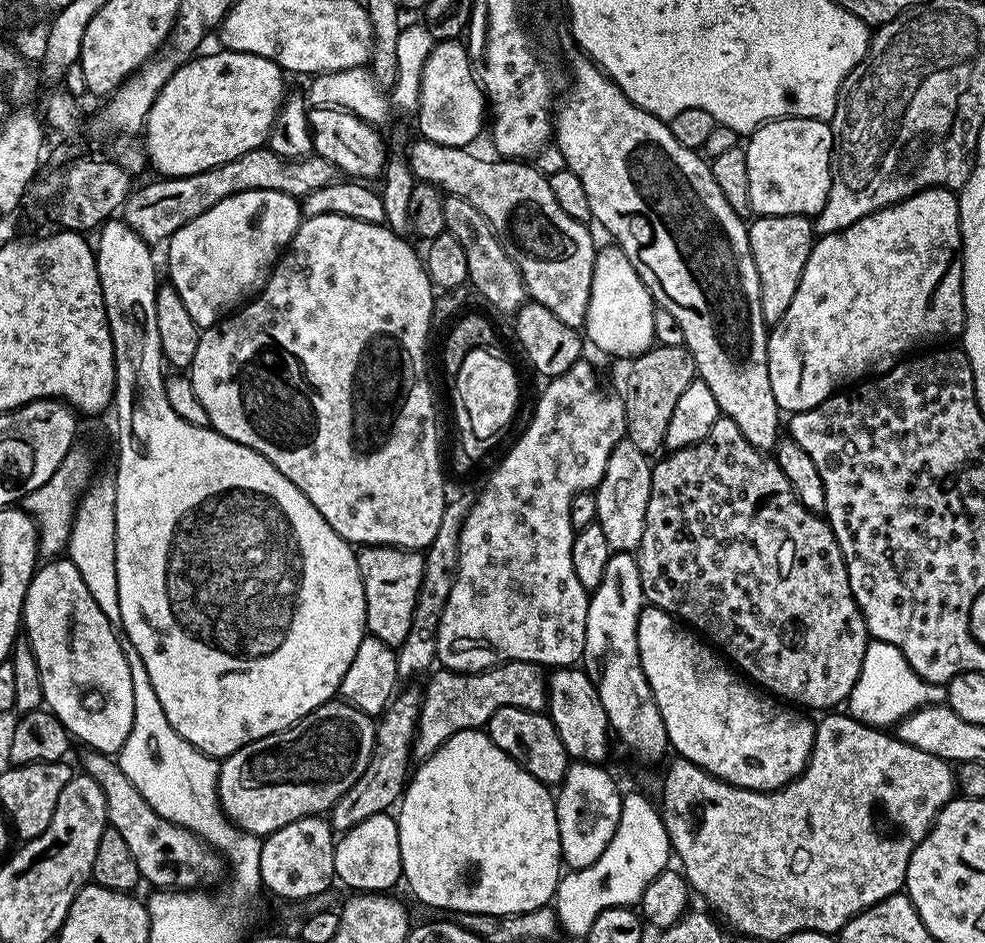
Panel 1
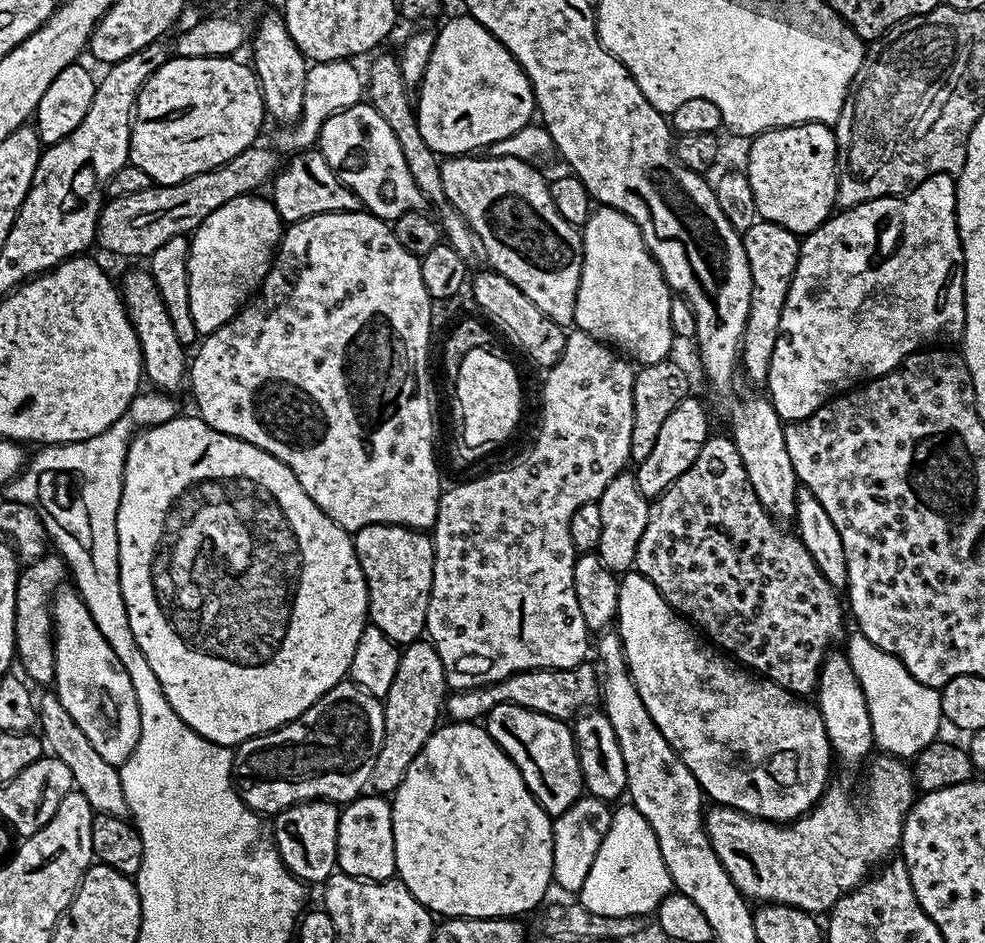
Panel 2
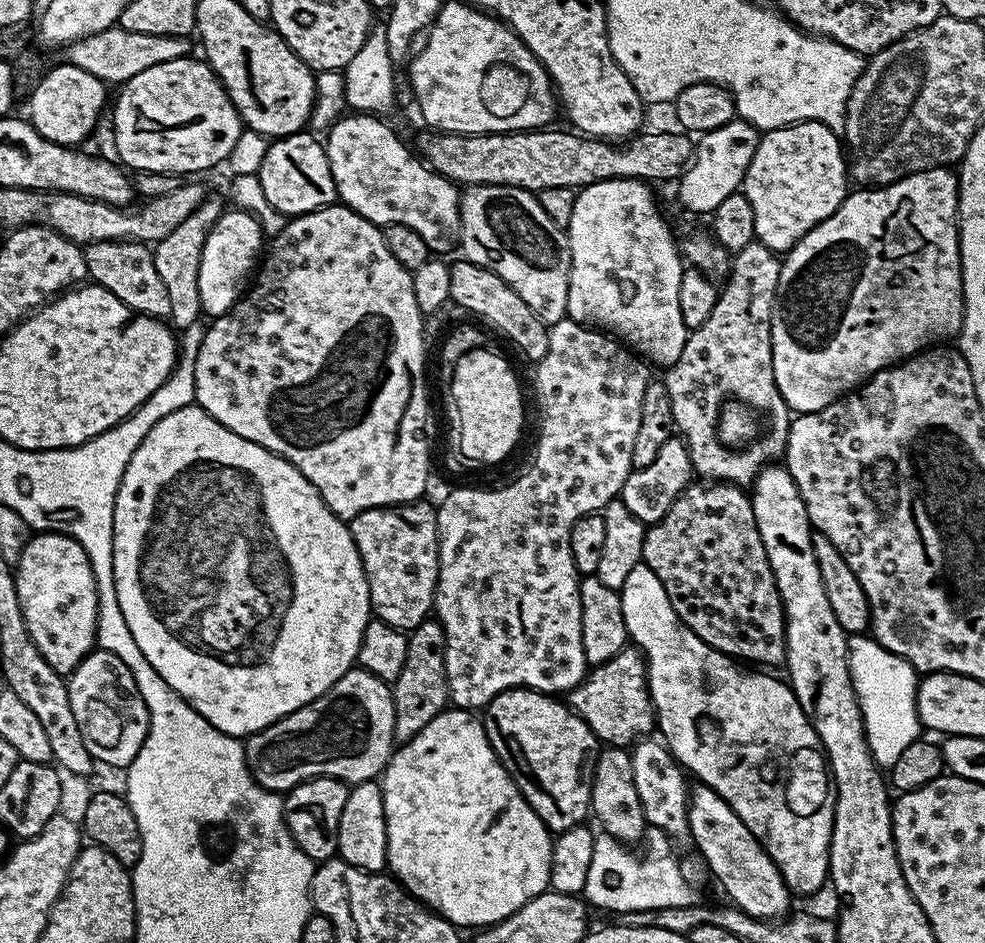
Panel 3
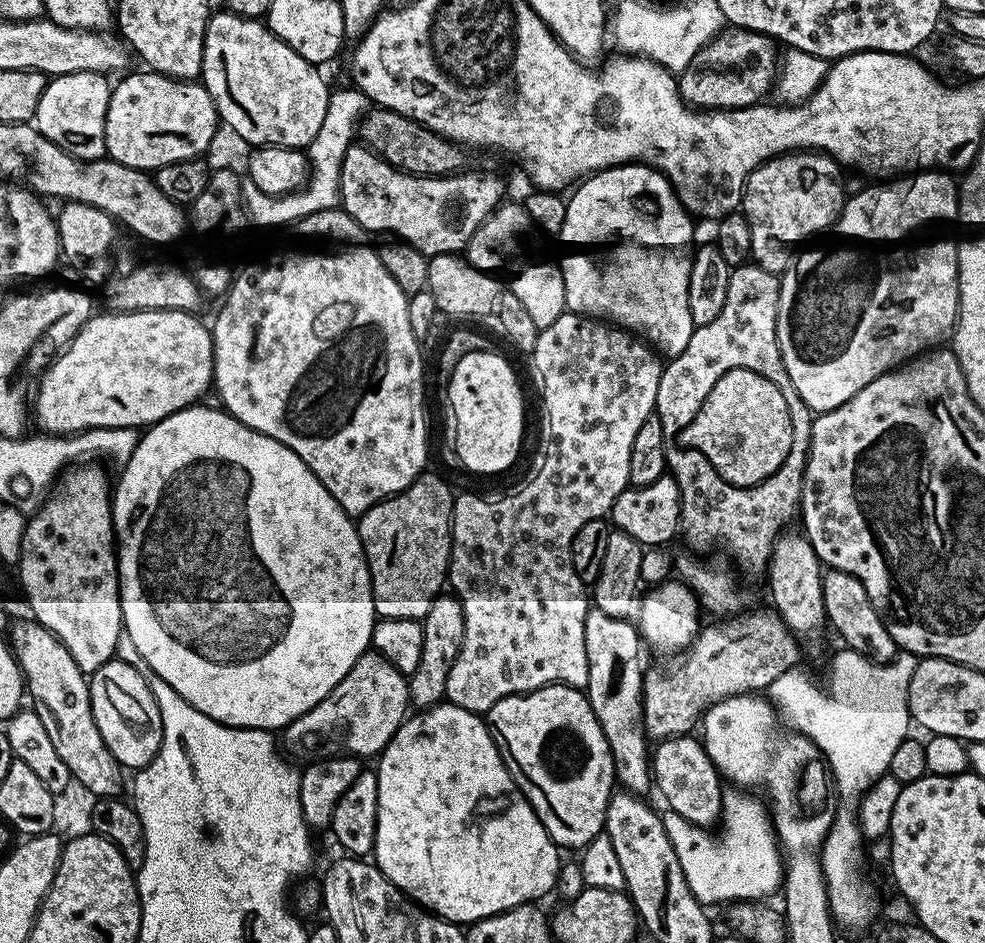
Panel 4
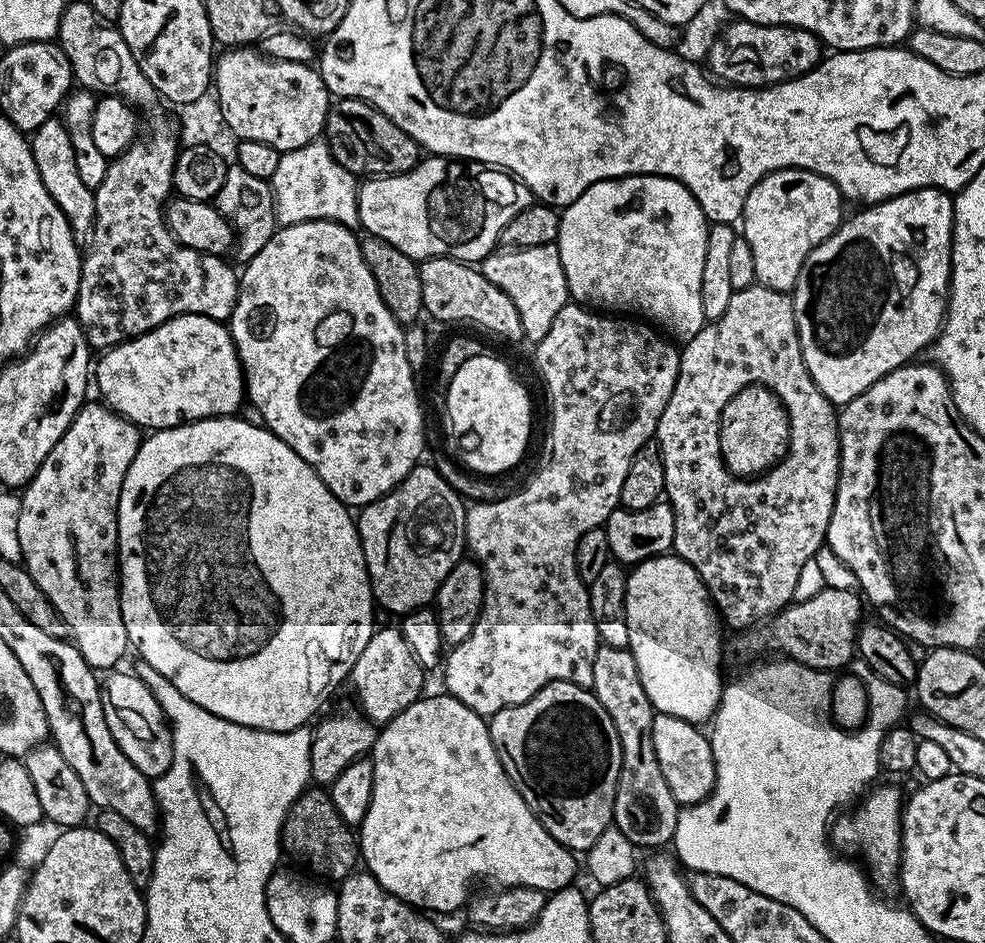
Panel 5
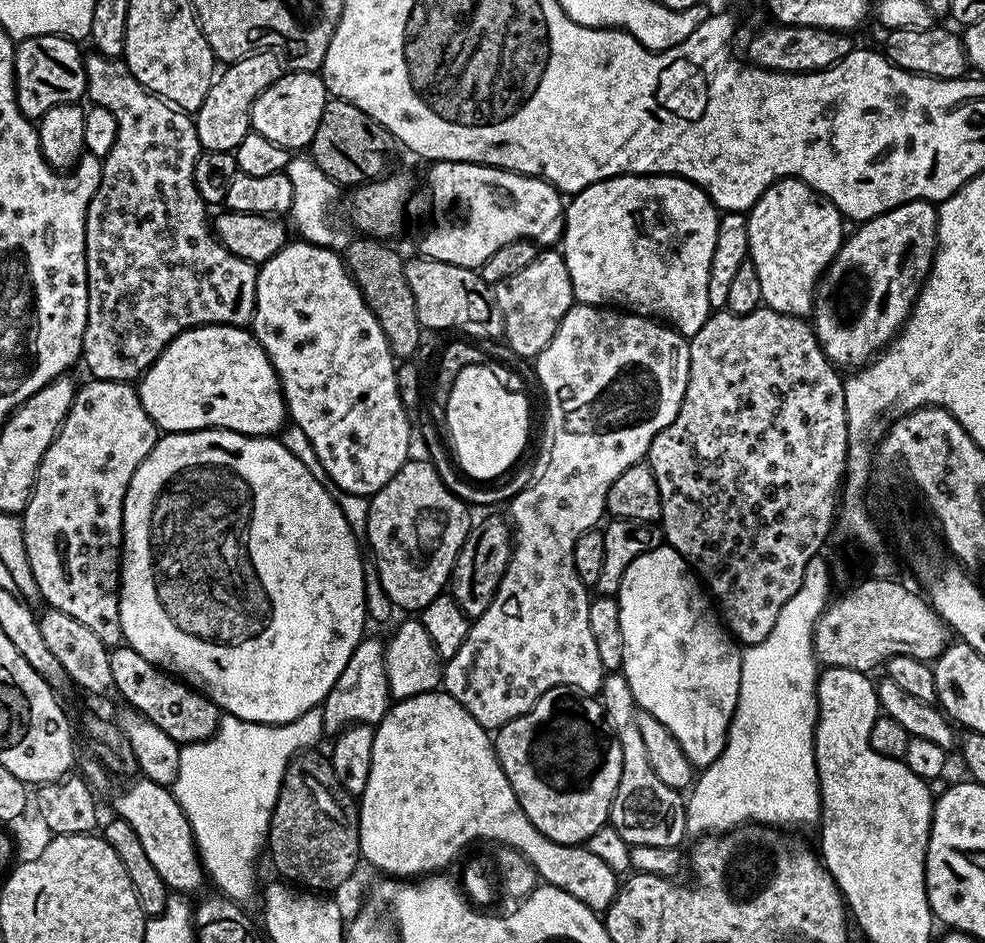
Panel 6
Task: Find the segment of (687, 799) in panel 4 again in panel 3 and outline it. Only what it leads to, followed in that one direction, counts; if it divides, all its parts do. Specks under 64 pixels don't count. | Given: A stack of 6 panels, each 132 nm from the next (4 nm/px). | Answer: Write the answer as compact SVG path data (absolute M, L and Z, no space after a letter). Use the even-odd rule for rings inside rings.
M697 783L688 798L688 835L696 843L702 859L708 863L712 876L724 887L731 903L754 919L779 921L789 915L793 907L793 893L789 892L778 866L766 854L760 840L750 834L746 822L721 796L705 784Z

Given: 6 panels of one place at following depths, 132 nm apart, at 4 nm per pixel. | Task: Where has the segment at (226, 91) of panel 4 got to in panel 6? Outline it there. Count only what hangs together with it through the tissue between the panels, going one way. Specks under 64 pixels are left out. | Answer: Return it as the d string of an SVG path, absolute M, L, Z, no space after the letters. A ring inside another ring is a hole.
M289 71L278 78L258 98L252 107L252 131L262 134L262 138L270 138L280 148L295 150L295 148L307 149L314 138L314 130L318 130L318 122L322 122L322 110L327 106L330 93L324 84L323 75L314 72Z

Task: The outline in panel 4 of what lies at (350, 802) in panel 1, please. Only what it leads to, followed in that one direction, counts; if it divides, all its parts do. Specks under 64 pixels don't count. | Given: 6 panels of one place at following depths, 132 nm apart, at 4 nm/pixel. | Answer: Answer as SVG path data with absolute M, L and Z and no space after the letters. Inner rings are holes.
M455 594L437 596L422 621L422 658L418 661L418 670L407 677L408 699L413 709L431 708L445 699L446 678L450 674L450 666L454 666L462 650L465 634L466 618L460 597Z

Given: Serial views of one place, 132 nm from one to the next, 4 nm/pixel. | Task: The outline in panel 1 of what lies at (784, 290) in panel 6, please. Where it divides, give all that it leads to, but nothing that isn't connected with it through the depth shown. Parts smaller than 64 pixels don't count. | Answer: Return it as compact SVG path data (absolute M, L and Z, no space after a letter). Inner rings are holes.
M789 116L786 120L771 120L747 137L746 174L750 174L750 202L756 216L807 216L814 218L826 206L834 171L834 137L831 123Z

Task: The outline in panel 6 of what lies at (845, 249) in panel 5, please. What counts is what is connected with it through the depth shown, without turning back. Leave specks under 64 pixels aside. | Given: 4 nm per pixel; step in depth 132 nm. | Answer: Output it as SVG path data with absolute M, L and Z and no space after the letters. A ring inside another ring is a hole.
M911 200L872 220L865 220L856 233L849 235L840 245L838 254L825 268L820 283L816 286L816 299L812 306L810 323L816 329L816 337L826 358L837 369L859 370L900 335L900 329L908 320L916 296L936 255L936 217L938 208L927 200Z

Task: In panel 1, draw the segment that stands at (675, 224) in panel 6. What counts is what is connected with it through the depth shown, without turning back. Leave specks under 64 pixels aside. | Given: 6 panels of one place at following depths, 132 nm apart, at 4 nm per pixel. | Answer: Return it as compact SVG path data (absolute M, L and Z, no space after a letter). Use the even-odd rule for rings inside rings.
M615 246L601 247L594 262L592 293L583 326L591 347L593 344L601 348L608 356L641 356L653 347L656 338L656 310L656 301L652 299L650 290L646 290L642 278L638 278L638 270L630 266L630 258L626 258L624 251Z

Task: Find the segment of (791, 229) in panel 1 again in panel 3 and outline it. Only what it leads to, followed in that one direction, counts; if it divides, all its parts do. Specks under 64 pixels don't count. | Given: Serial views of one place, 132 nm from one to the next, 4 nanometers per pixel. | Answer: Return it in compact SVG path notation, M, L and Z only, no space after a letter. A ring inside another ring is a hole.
M759 242L734 253L710 318L689 331L682 358L663 373L675 431L688 446L693 473L705 481L751 485L760 473L754 470L754 464L774 462L774 454L783 457L788 444L790 409L774 382L772 361L772 311L781 263L777 253ZM725 401L745 404L746 410L750 406L748 412L762 414L758 417L760 422L764 418L770 422L766 444L754 444L752 456L736 456L736 448L728 448L719 440L717 424Z

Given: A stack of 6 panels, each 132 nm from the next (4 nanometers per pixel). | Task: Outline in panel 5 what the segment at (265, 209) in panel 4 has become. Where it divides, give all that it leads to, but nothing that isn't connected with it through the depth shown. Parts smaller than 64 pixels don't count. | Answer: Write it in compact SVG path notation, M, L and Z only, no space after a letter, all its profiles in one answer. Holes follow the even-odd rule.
M317 138L306 146L281 153L270 183L276 198L276 220L281 227L302 221L336 220L355 229L360 223L358 178L333 158L323 139Z

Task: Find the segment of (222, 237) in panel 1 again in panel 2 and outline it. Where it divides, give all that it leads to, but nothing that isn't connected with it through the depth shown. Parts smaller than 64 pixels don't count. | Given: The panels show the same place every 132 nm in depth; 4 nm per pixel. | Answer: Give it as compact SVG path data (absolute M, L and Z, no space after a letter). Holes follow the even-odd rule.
M260 194L239 196L226 206L218 206L214 214L210 214L190 236L190 254L188 255L188 281L190 282L190 315L194 318L194 326L201 337L218 330L230 318L252 299L259 289L260 283L272 265L272 258L280 246L282 221L278 210L271 199L260 197Z

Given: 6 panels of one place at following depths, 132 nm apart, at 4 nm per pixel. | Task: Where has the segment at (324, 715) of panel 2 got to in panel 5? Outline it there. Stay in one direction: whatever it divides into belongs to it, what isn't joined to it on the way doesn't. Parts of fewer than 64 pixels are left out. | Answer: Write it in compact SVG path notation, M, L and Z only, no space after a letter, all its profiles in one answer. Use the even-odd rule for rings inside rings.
M377 627L373 631L370 642L366 642L366 650L358 654L358 662L354 662L350 684L356 687L356 696L360 699L359 707L365 716L377 726L388 724L406 710L415 700L425 695L424 676L426 670L414 658L414 650L402 638L399 627Z

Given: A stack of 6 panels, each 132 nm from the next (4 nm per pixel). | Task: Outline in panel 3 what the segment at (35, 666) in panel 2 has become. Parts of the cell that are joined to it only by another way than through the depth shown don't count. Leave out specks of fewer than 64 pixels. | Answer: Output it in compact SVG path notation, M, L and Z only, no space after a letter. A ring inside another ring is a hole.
M44 530L26 542L26 550L22 550L22 558L14 566L14 571L18 603L22 606L22 618L26 618L26 630L30 630L30 638L34 638L34 646L38 646L42 658L54 666L58 675L71 676L72 671L97 647L98 590L86 550L82 550L74 538Z

